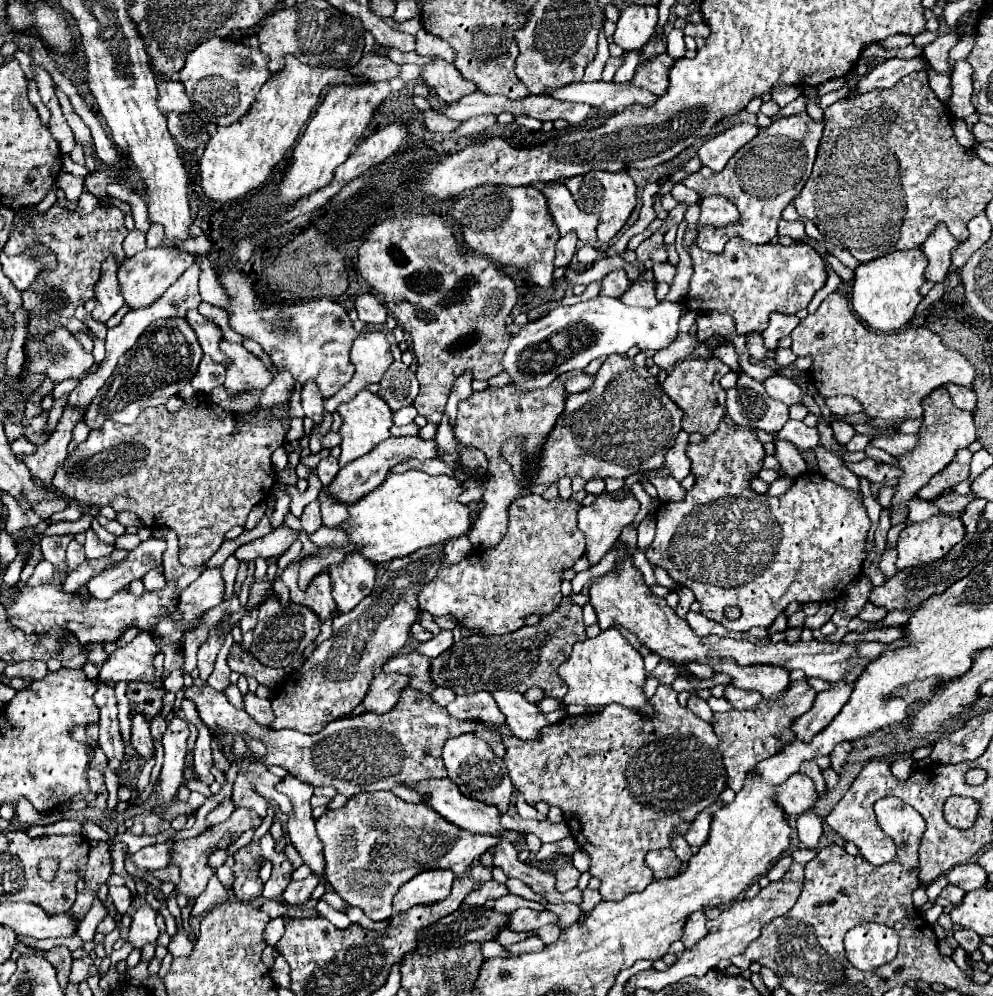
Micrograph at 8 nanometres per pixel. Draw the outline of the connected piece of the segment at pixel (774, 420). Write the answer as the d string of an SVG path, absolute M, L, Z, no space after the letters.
M740 374L738 384L726 392L726 414L734 424L754 426L764 432L778 432L788 422L788 408L770 398L762 382Z

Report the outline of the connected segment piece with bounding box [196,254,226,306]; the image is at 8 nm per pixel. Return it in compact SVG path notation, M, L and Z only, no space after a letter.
M198 254L196 258L202 258L202 274L200 274L200 296L204 302L212 304L212 306L224 306L226 298L224 298L224 290L220 288L220 284L216 282L216 272L208 260L206 254Z

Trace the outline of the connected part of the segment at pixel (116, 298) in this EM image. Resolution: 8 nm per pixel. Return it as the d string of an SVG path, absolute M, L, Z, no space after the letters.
M108 256L108 260L104 260L102 264L100 280L94 286L94 298L98 300L98 304L92 310L92 316L100 322L108 322L124 306L116 272L118 272L118 264L112 256Z

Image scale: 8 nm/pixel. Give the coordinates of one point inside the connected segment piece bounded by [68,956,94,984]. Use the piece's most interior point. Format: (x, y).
(79, 971)

